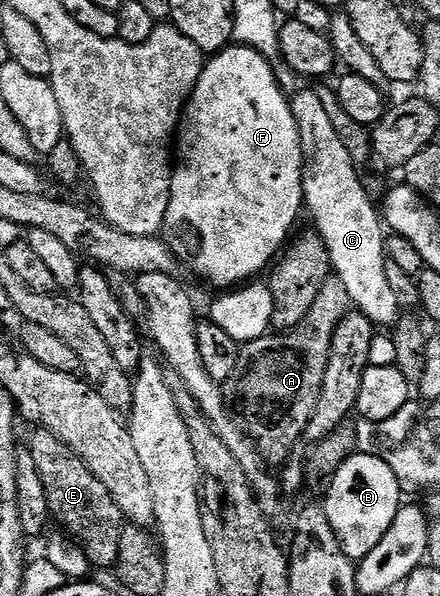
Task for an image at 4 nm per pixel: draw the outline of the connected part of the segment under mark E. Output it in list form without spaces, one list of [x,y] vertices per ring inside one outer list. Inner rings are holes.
[[[36,427],[29,441],[33,454],[33,462],[37,465],[37,474],[45,486],[45,502],[49,502],[51,520],[59,523],[64,533],[82,548],[85,558],[91,563],[92,569],[114,569],[119,563],[119,547],[125,521],[121,510],[117,510],[117,502],[113,502],[113,494],[105,490],[101,482],[51,432]]]

